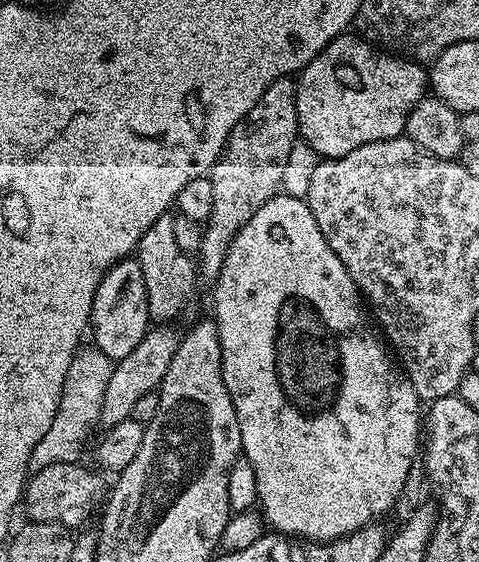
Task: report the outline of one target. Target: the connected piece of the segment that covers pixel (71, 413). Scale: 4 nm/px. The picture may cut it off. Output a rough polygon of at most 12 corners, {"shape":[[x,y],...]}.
{"shape":[[78,347],[29,472],[82,459],[114,361]]}

